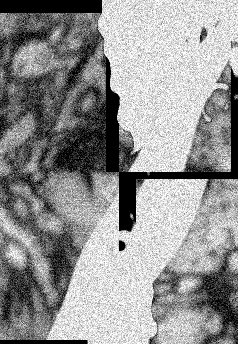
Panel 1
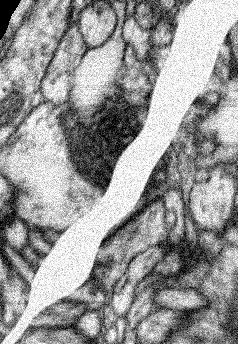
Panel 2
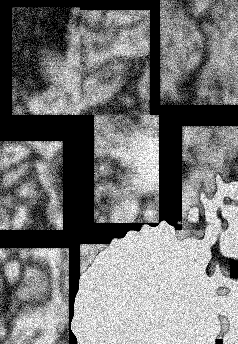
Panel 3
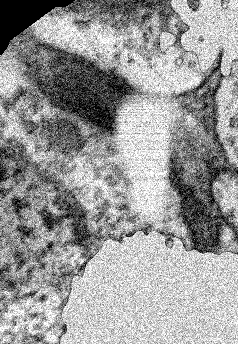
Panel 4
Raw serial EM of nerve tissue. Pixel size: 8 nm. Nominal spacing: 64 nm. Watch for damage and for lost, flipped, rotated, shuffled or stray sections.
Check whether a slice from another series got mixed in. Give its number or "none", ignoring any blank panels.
4

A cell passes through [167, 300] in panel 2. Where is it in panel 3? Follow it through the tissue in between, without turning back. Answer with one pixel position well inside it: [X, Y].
[13, 269]

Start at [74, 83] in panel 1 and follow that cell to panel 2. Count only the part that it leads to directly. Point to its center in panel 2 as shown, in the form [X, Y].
[138, 78]

